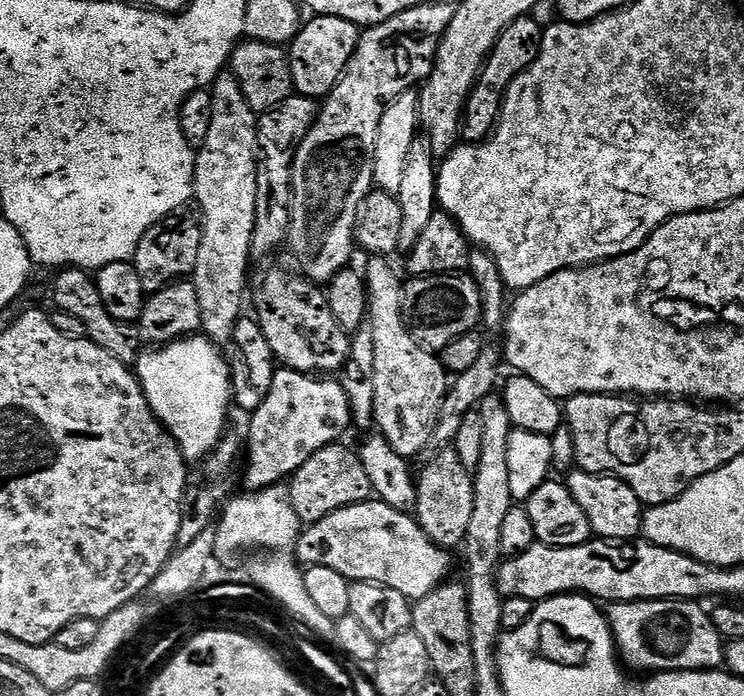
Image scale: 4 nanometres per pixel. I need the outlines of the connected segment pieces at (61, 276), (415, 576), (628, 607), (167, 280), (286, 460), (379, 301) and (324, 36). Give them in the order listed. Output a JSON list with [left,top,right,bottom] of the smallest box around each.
[[52,266,142,366],[296,498,452,602],[606,600,726,674],[130,211,204,294],[244,367,352,492],[366,258,450,458],[288,15,362,98]]

